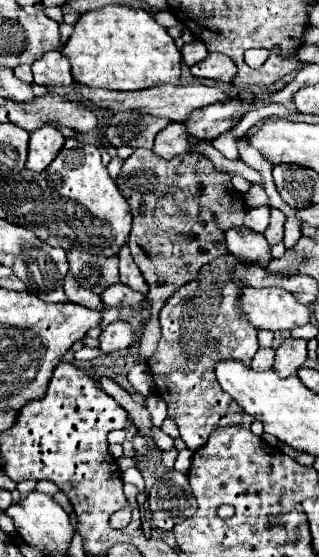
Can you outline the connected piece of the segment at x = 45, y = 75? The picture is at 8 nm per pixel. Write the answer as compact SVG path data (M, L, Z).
M49 51L43 55L43 59L33 63L33 81L37 85L45 87L67 87L73 85L71 77L71 65L69 59L65 59L59 51Z

